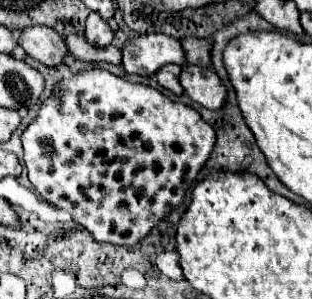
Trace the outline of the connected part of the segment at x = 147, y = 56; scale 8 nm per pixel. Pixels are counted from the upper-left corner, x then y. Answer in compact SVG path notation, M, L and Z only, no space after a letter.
M138 35L128 39L122 47L122 67L126 69L126 73L154 75L168 63L186 65L180 41L170 35Z

